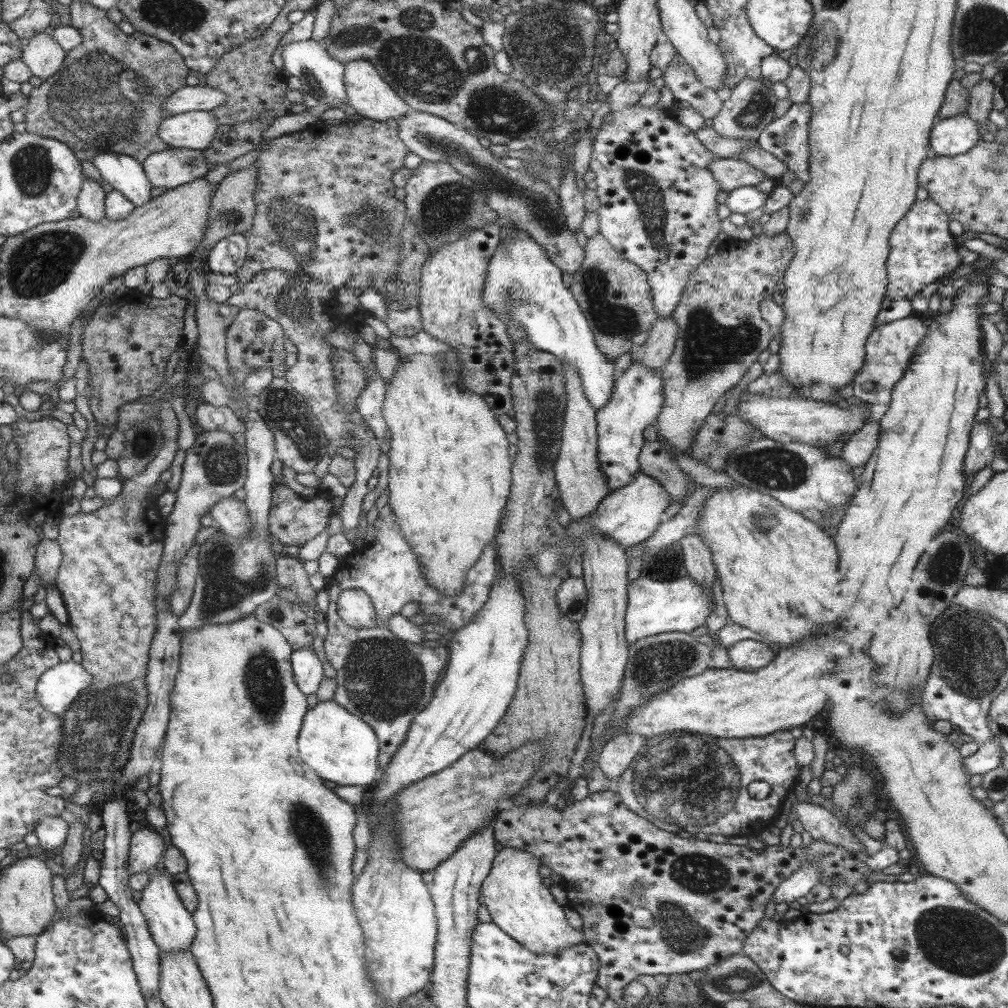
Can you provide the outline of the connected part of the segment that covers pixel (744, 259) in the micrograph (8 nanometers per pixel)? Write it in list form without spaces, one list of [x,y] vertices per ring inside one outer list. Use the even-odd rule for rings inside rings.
[[[782,232],[771,236],[752,236],[747,242],[729,240],[725,250],[719,250],[706,259],[704,263],[691,275],[687,286],[680,296],[680,302],[673,309],[672,317],[679,327],[679,338],[676,347],[668,362],[659,369],[659,374],[664,380],[664,402],[658,414],[655,425],[658,438],[666,440],[671,445],[669,452],[674,459],[674,452],[688,454],[688,448],[693,442],[704,418],[711,412],[713,404],[718,402],[731,386],[743,376],[743,372],[760,356],[759,352],[767,349],[769,344],[769,328],[767,321],[761,316],[761,304],[764,300],[772,300],[771,293],[775,286],[783,282],[785,270],[795,255],[793,241]]]

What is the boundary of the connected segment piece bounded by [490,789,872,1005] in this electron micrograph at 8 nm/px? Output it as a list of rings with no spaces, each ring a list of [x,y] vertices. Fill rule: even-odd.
[[[614,789],[607,791],[598,791],[588,793],[588,795],[575,802],[569,801],[563,810],[556,810],[555,807],[547,806],[547,803],[533,803],[533,806],[521,806],[519,803],[513,803],[510,810],[503,810],[497,814],[496,819],[493,820],[492,826],[493,836],[495,840],[502,844],[502,846],[510,846],[517,850],[524,850],[533,856],[536,856],[541,861],[543,866],[547,866],[550,872],[558,874],[559,883],[563,886],[566,892],[567,905],[573,906],[574,911],[580,915],[582,919],[581,930],[585,936],[584,942],[592,948],[593,953],[597,956],[599,968],[597,969],[596,985],[600,986],[607,993],[608,998],[613,1000],[616,1004],[623,1004],[624,988],[628,986],[632,980],[637,976],[645,974],[645,976],[655,976],[655,974],[663,974],[663,976],[676,976],[693,972],[693,970],[704,970],[710,964],[717,964],[723,960],[727,960],[733,954],[741,953],[744,946],[744,940],[747,938],[755,925],[763,918],[763,910],[765,904],[772,898],[772,894],[781,882],[791,876],[793,871],[796,871],[800,864],[806,862],[814,862],[818,866],[821,884],[829,886],[827,878],[831,876],[841,876],[845,882],[850,884],[849,892],[853,891],[853,886],[857,882],[865,881],[870,870],[865,866],[864,860],[868,857],[865,849],[858,850],[858,852],[847,852],[840,846],[833,846],[827,844],[822,840],[812,840],[806,847],[783,847],[780,845],[764,845],[761,851],[756,851],[748,846],[739,846],[729,843],[715,843],[708,840],[699,840],[692,835],[688,838],[681,838],[674,833],[667,832],[665,829],[657,828],[651,822],[644,820],[643,817],[636,816],[627,806],[619,799],[618,794]],[[634,908],[644,908],[651,913],[651,924],[646,927],[637,926],[631,918],[631,911]]]

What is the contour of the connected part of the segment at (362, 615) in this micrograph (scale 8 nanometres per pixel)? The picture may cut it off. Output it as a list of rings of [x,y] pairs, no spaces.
[[[355,588],[341,590],[336,603],[337,614],[347,626],[371,628],[376,625],[375,610],[369,596],[363,590]]]

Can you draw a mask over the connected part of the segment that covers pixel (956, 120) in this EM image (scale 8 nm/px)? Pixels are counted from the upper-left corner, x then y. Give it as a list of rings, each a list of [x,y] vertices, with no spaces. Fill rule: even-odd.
[[[967,114],[953,115],[932,126],[930,140],[935,156],[957,156],[967,153],[980,141],[977,121]]]

